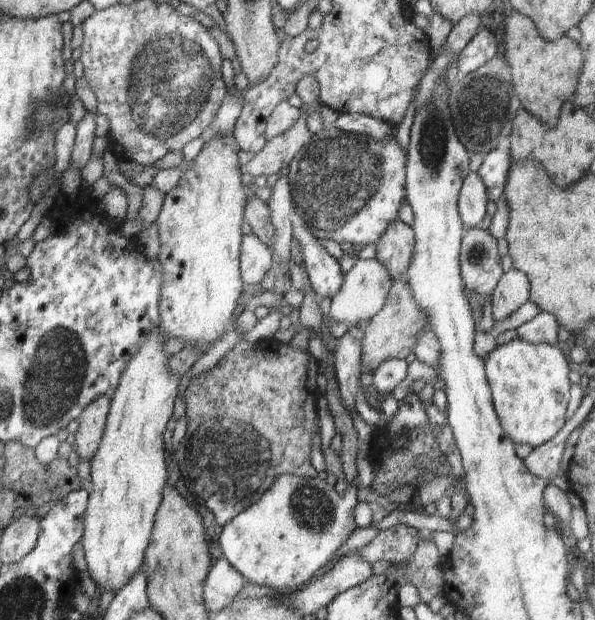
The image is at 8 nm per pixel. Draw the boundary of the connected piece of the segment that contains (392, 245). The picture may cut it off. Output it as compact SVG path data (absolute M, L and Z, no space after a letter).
M397 217L376 243L376 259L387 269L393 280L405 279L414 247L412 227Z

